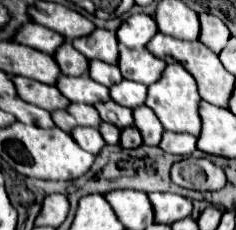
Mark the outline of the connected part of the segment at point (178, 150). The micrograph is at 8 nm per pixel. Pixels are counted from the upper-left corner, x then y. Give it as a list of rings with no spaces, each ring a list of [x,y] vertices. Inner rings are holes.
[[[163,132],[163,140],[159,144],[165,152],[189,156],[197,150],[197,138],[193,134],[177,134],[177,132]]]

